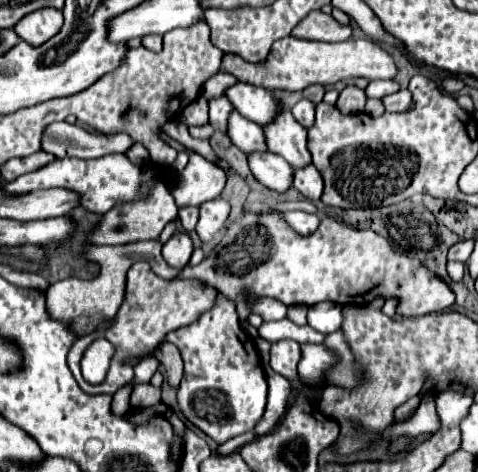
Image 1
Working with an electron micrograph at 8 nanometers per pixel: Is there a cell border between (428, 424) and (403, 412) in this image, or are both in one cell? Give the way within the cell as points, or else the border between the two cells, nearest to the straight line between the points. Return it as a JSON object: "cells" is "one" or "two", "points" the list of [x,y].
{"cells":"two","points":[[395,423],[402,423],[411,418],[415,409],[420,405],[421,397]]}

